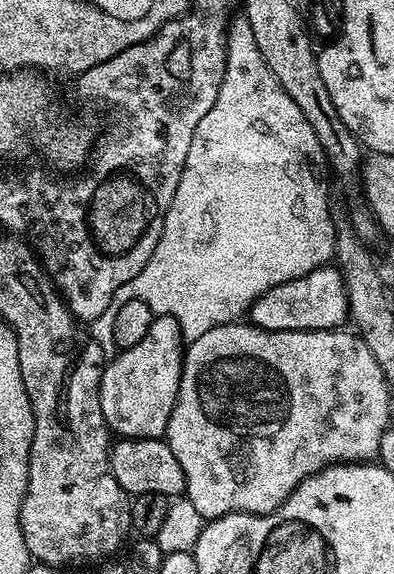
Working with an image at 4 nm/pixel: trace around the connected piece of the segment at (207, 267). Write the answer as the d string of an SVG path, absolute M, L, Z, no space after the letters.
M236 16L231 19L228 27L228 55L226 56L226 72L222 80L222 88L218 92L218 100L214 100L214 108L202 116L198 128L194 128L194 140L190 140L190 156L188 165L184 167L182 176L178 180L178 188L174 192L174 200L164 217L164 227L162 236L150 256L146 260L146 268L134 276L124 285L125 295L141 298L152 310L153 315L165 314L170 316L178 324L180 337L185 343L198 340L198 336L203 336L205 332L210 332L210 328L224 326L228 322L237 321L240 314L249 309L255 298L261 298L270 288L274 288L283 282L289 282L295 278L305 278L311 270L316 270L320 266L327 266L333 261L335 252L335 226L331 220L329 208L330 189L324 183L324 170L326 174L326 159L322 144L318 144L318 136L314 136L314 128L310 128L310 120L290 100L286 88L270 72L266 60L262 60L262 52L258 52L258 44L254 40L254 31L250 28L250 20L243 16Z

